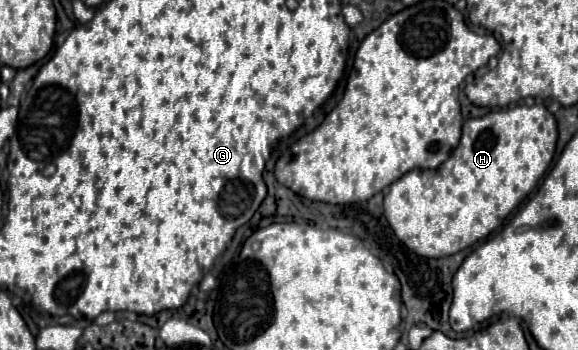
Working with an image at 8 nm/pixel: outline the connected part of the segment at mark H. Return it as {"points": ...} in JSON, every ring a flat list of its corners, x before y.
{"points":[[518,105,508,111,490,111,484,117,468,119,462,127,460,145,438,169,414,169,394,181,384,197,384,215,394,235,420,257,448,257,496,231,510,213,536,189,547,173,556,149,556,119,544,105]]}

